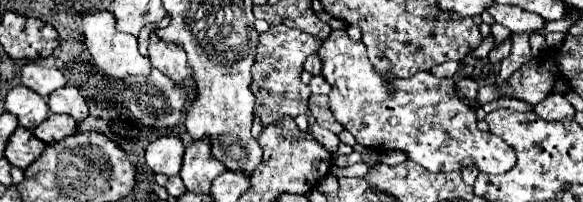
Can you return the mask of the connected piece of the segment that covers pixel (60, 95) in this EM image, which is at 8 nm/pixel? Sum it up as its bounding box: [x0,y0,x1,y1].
[48,86,88,122]

